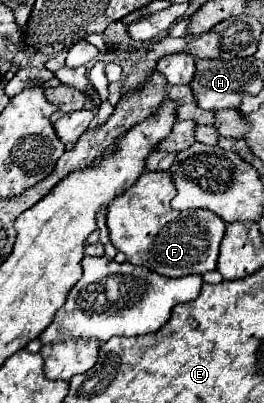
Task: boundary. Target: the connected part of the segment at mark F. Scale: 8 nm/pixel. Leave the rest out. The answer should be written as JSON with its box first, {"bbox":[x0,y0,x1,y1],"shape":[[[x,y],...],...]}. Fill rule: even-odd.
{"bbox":[107,172,225,278],"shape":[[[143,172],[133,186],[109,202],[107,228],[111,244],[127,256],[127,262],[149,266],[149,270],[167,278],[215,270],[225,222],[207,210],[175,212],[169,206],[173,196],[175,186],[169,172]]]}

